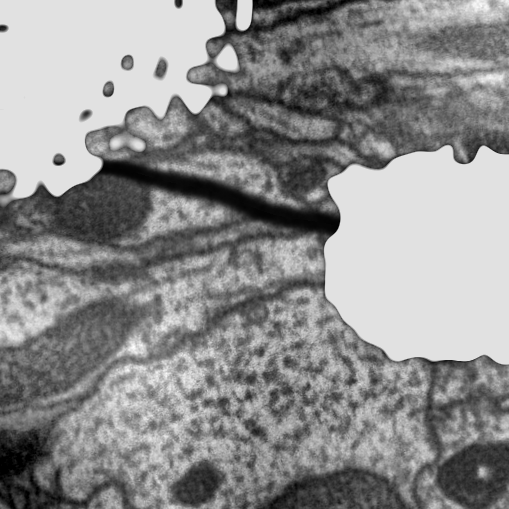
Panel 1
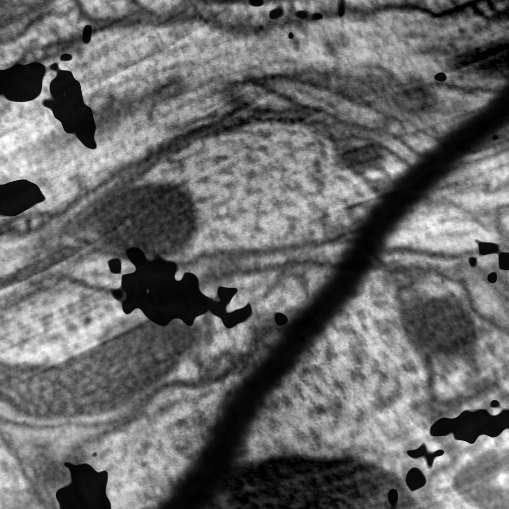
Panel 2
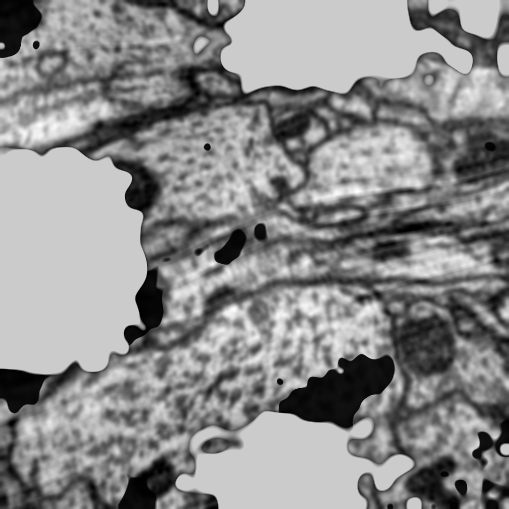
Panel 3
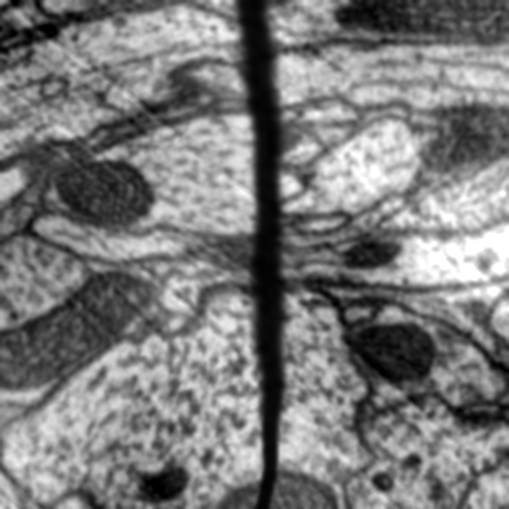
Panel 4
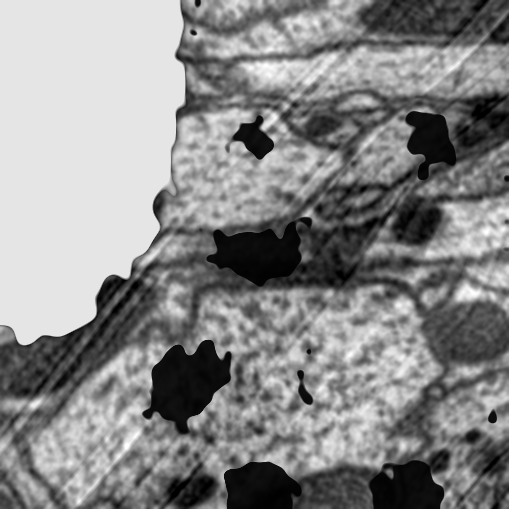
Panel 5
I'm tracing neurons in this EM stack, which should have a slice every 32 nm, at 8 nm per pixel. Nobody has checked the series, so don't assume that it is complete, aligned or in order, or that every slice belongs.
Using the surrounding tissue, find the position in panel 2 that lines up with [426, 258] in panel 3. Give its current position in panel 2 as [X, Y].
[432, 226]

